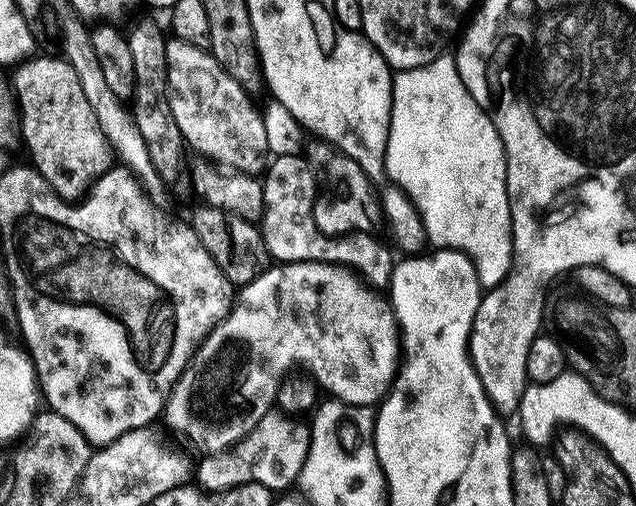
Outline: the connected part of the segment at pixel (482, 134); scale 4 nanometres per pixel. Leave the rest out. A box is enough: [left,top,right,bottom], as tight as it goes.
[384,55,512,290]

